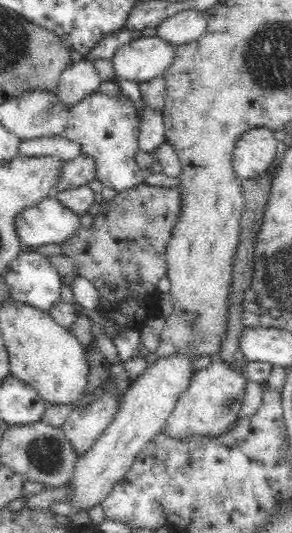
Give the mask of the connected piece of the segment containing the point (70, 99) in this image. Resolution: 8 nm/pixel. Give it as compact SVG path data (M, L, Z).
M82 58L79 62L72 63L60 75L55 96L65 106L72 108L82 98L95 92L102 82L98 76L100 67L94 67L92 60Z

